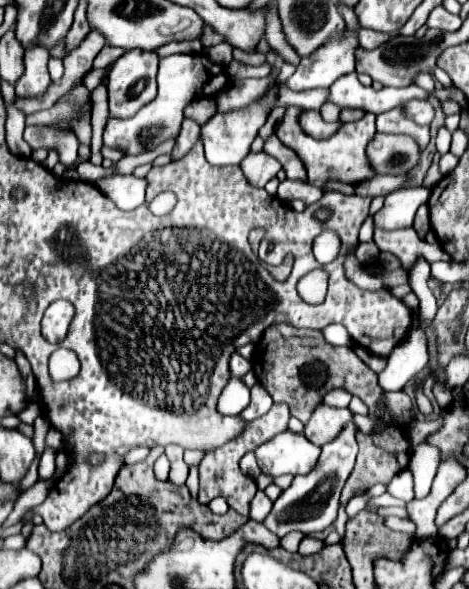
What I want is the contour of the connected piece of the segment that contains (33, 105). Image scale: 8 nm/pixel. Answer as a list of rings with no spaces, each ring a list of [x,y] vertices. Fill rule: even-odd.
[[[91,32],[77,50],[73,50],[69,56],[63,58],[65,74],[63,74],[61,80],[57,80],[49,86],[43,100],[21,100],[21,98],[17,98],[17,106],[25,114],[31,114],[31,112],[37,112],[37,110],[43,110],[43,108],[51,108],[65,92],[69,92],[73,86],[83,82],[85,74],[93,68],[93,60],[103,46],[105,46],[103,36],[99,32]]]

